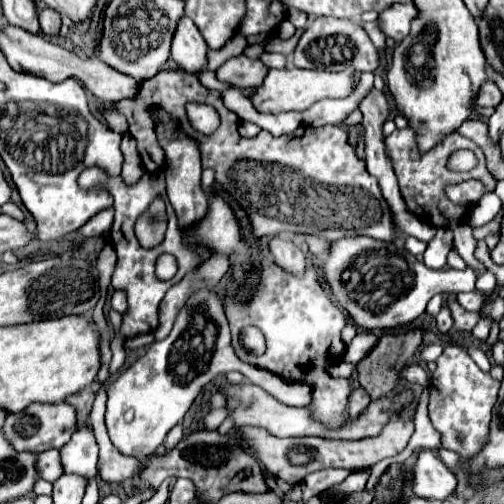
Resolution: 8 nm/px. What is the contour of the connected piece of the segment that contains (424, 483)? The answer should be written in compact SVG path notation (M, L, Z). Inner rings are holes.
M421 450L413 466L413 492L417 496L445 500L455 488L455 474L431 450Z

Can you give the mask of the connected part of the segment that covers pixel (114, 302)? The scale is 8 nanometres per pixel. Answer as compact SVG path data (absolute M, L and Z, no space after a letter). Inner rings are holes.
M113 290L111 294L111 306L117 310L117 312L125 312L127 310L127 296L123 290Z

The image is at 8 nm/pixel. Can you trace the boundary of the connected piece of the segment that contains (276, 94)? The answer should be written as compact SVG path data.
M295 66L283 68L283 70L269 68L267 76L263 78L263 84L253 88L253 94L249 96L249 100L253 102L257 112L265 112L265 114L305 110L323 98L347 98L353 92L351 74L353 74L353 70L321 72L321 70L301 70Z

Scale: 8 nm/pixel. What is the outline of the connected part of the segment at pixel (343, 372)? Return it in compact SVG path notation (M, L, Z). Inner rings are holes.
M339 362L339 364L331 366L331 374L341 376L341 378L349 378L355 370L357 370L357 364L351 364L351 362Z

